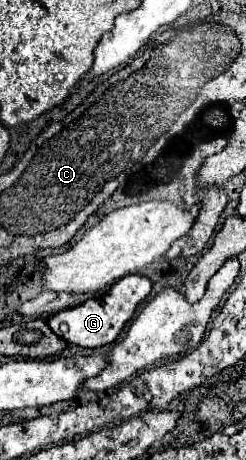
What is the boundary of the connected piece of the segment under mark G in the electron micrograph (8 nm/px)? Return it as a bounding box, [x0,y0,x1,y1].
[47,274,151,348]

